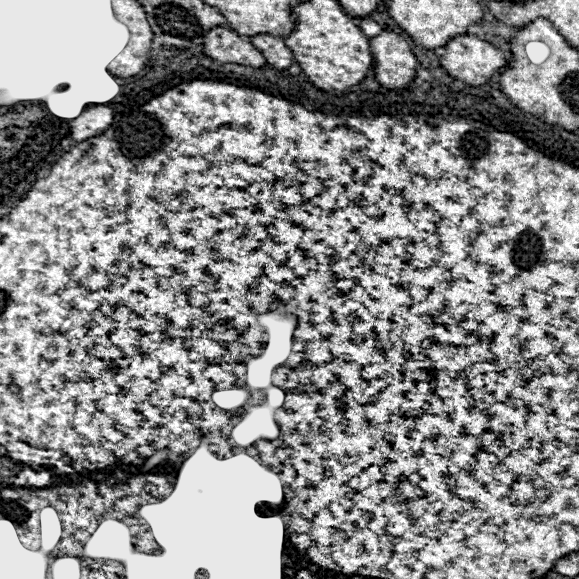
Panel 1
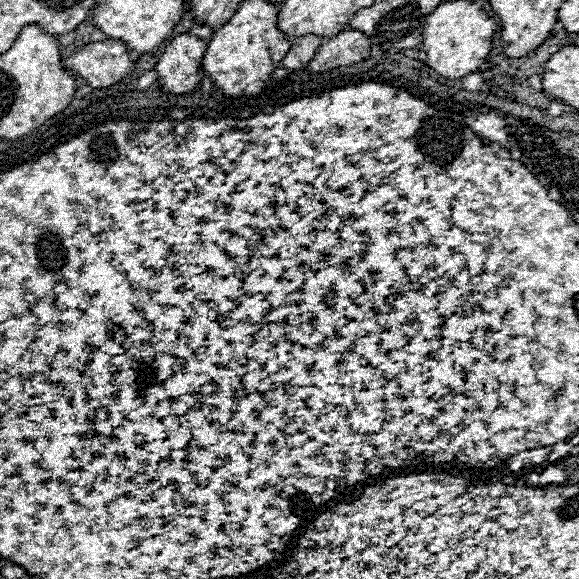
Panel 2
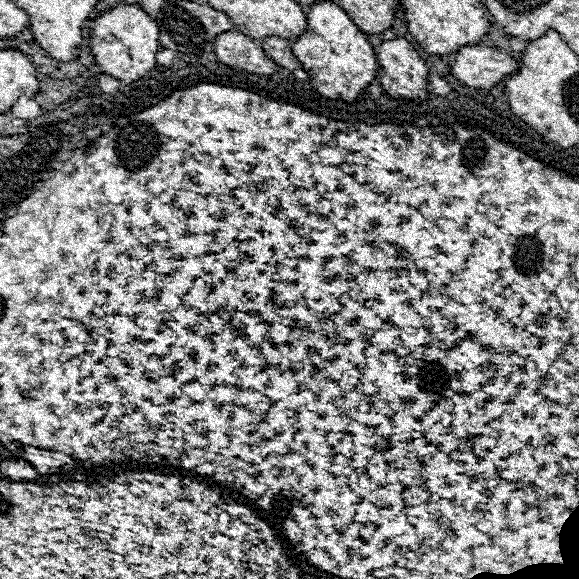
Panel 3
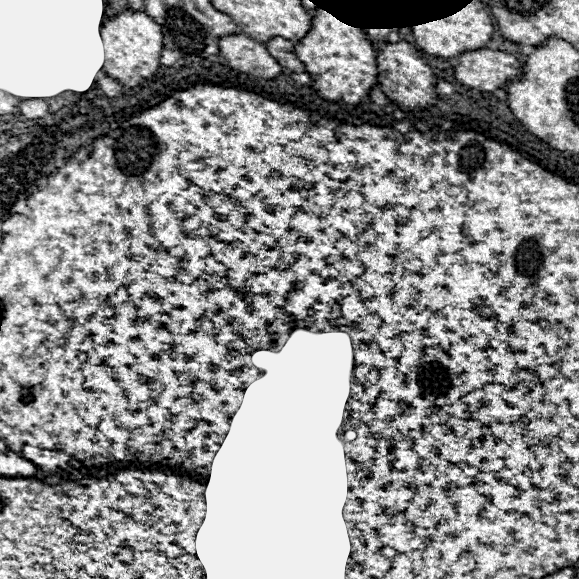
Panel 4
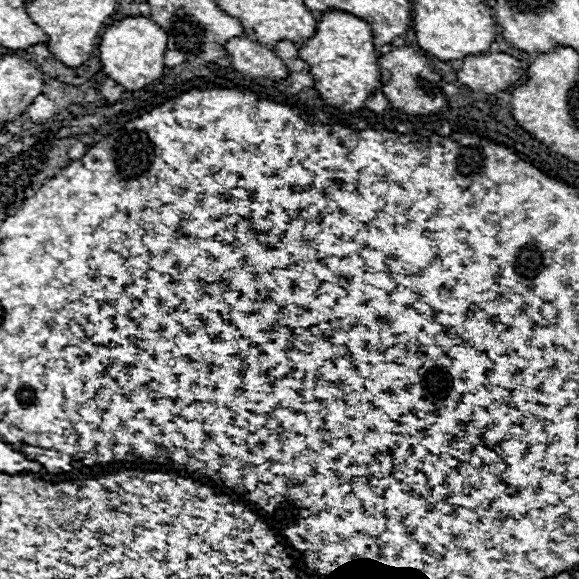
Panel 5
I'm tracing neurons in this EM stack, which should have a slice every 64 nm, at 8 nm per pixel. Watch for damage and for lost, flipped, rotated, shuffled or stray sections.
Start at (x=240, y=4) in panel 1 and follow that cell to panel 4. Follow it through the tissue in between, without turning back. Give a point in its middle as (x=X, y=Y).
(x=264, y=8)

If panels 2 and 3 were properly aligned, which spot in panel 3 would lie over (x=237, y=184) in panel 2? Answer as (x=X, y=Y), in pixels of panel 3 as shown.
(x=341, y=184)

